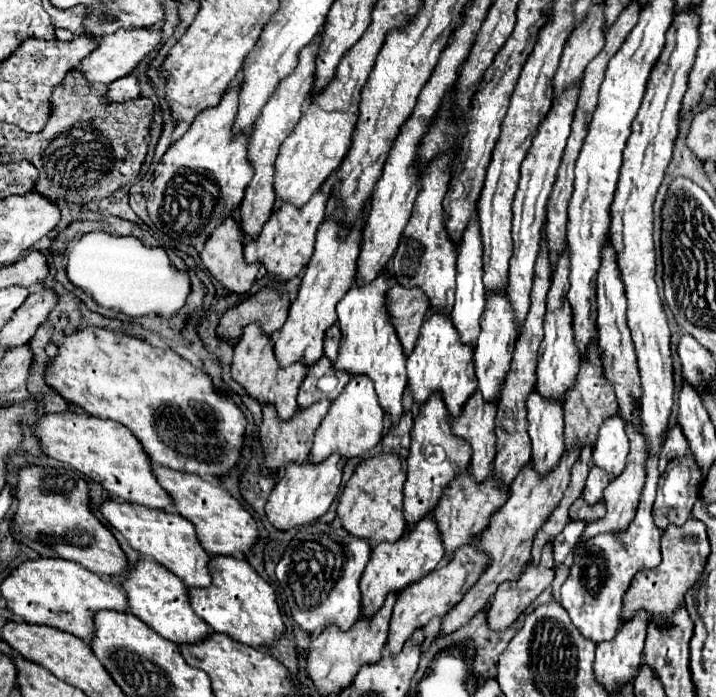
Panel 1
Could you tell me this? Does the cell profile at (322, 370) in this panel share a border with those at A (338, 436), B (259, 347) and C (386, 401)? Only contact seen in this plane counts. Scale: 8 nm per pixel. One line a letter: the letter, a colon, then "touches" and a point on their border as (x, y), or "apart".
A: touches (342, 390)
B: touches (299, 389)
C: touches (340, 371)

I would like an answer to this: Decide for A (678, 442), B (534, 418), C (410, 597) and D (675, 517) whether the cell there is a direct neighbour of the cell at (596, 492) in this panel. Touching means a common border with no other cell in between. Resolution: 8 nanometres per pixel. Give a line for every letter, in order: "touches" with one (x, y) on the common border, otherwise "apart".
A: apart
B: apart
C: apart
D: apart

